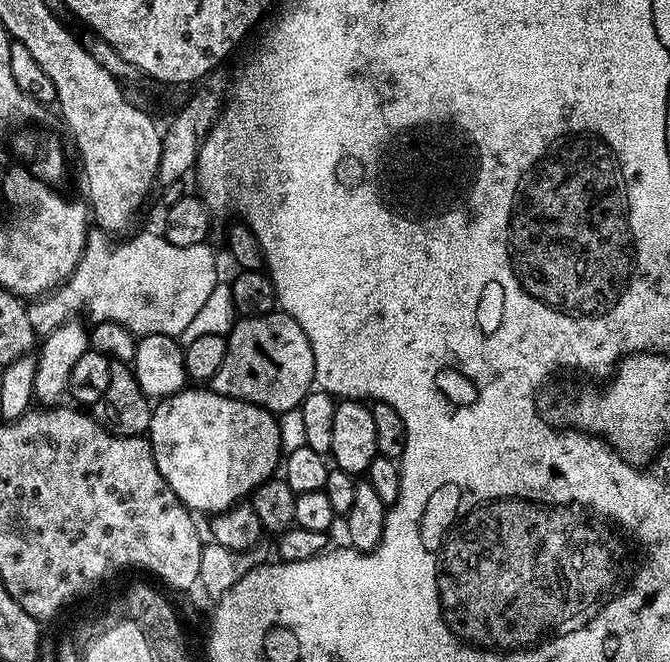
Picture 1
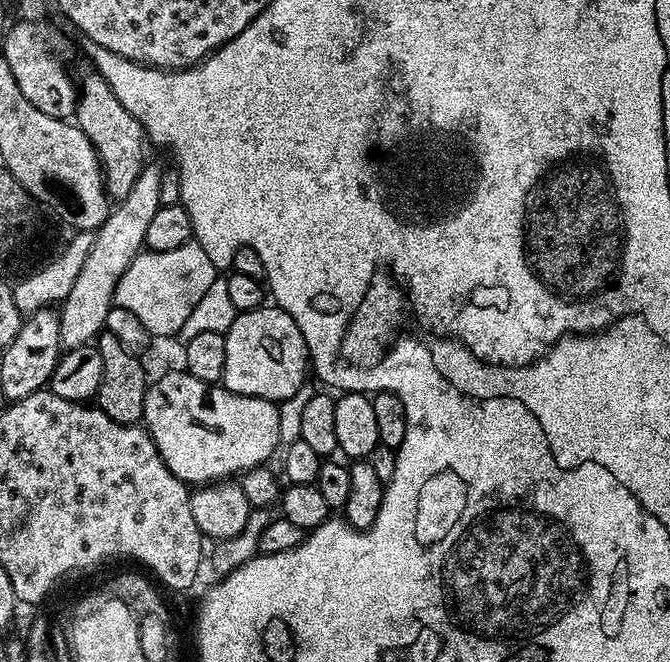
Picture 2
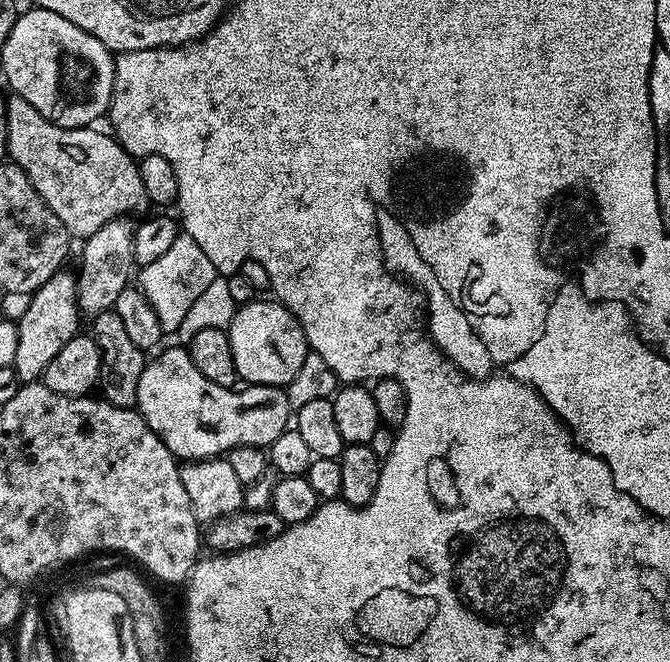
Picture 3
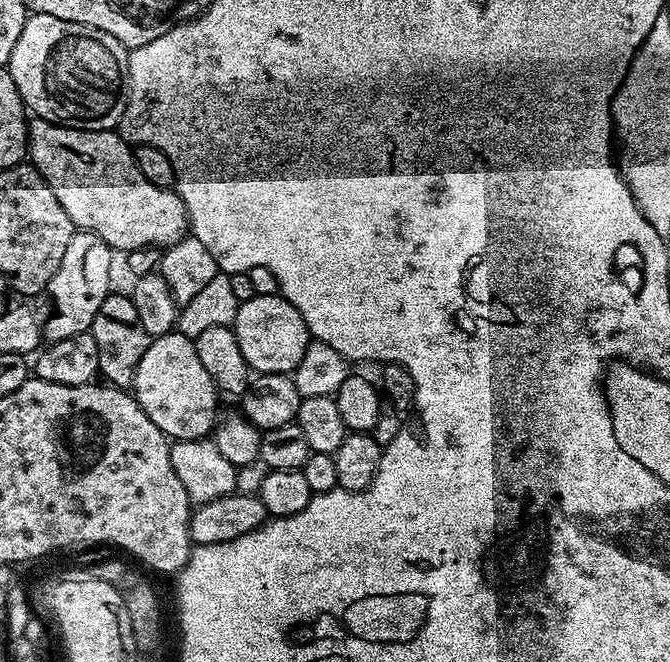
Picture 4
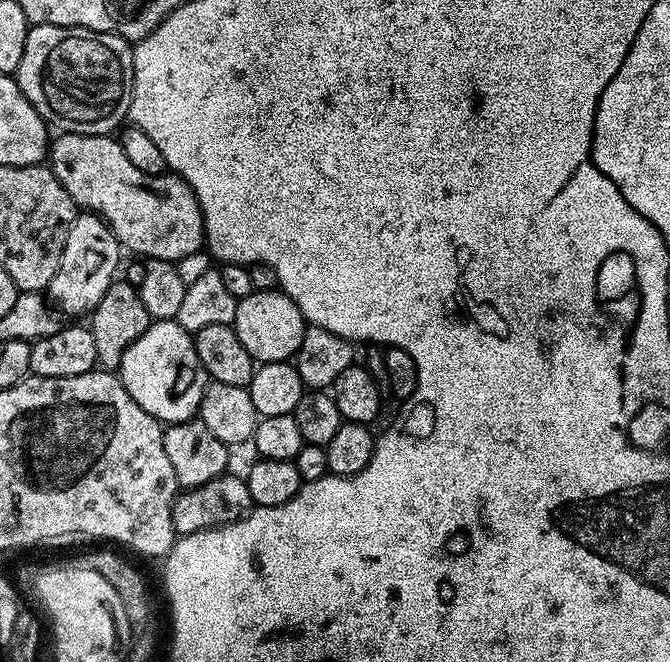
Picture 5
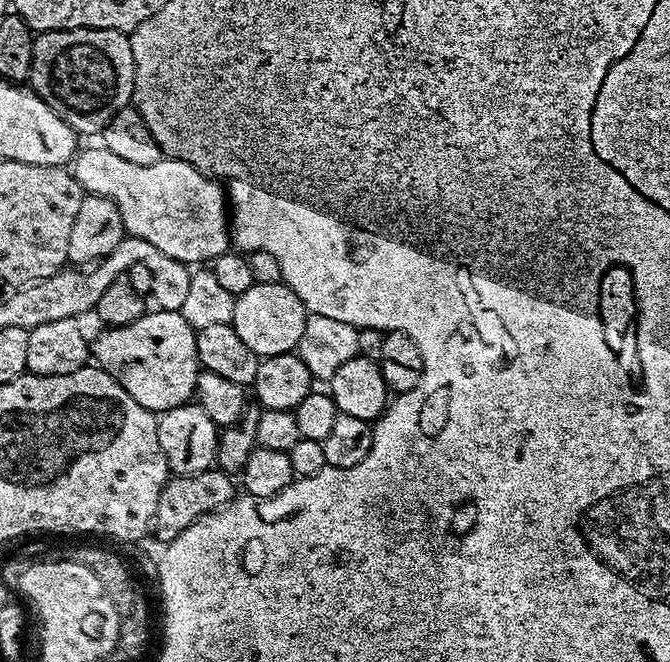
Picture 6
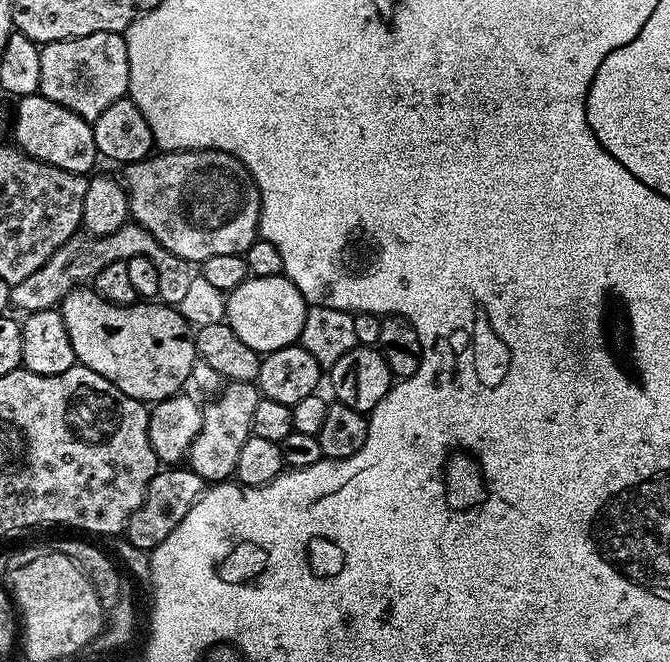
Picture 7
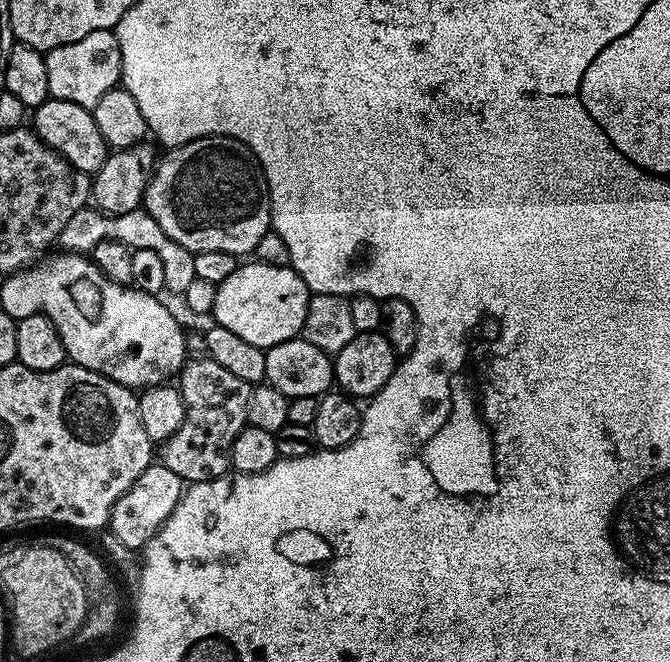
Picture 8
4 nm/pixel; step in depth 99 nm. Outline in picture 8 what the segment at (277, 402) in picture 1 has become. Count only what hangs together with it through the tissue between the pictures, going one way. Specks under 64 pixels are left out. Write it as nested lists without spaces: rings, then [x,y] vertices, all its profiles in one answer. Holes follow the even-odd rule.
[[[241,263],[220,284],[215,285],[211,319],[221,328],[238,334],[238,338],[265,350],[287,340],[297,339],[306,320],[310,293],[306,282],[290,266]]]

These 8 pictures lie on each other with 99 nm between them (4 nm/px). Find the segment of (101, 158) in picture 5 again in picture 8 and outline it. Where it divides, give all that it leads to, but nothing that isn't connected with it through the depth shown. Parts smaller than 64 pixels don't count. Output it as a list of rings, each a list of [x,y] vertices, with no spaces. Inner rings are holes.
[[[199,136],[196,140],[191,140],[185,144],[179,145],[175,150],[168,150],[165,156],[159,157],[158,163],[153,167],[148,177],[148,188],[144,192],[144,203],[142,205],[145,212],[154,218],[154,222],[158,222],[158,226],[162,226],[162,230],[166,230],[166,234],[174,242],[178,242],[178,246],[182,246],[190,253],[205,252],[206,250],[222,250],[226,254],[237,258],[244,258],[247,254],[255,253],[258,242],[262,239],[262,234],[266,234],[272,226],[272,203],[268,197],[268,183],[264,177],[264,172],[260,168],[260,162],[256,155],[248,149],[241,140],[234,140],[230,136]]]

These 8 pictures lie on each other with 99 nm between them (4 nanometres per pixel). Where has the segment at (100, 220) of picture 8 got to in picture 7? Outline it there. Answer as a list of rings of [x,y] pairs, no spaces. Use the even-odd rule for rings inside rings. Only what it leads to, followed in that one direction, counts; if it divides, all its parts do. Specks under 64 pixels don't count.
[[[135,222],[124,224],[118,230],[114,230],[114,234],[73,236],[37,272],[30,274],[30,278],[22,278],[22,282],[11,285],[12,304],[16,308],[21,308],[21,313],[24,314],[56,308],[73,288],[87,285],[95,278],[98,270],[102,270],[102,266],[110,266],[110,262],[119,260],[128,261],[135,256],[150,258],[150,262],[158,266],[159,299],[169,306],[179,306],[185,293],[188,293],[190,282],[194,277],[193,261],[178,258],[173,252],[166,250],[166,246],[162,246],[162,242],[154,238],[154,234],[150,234]]]

